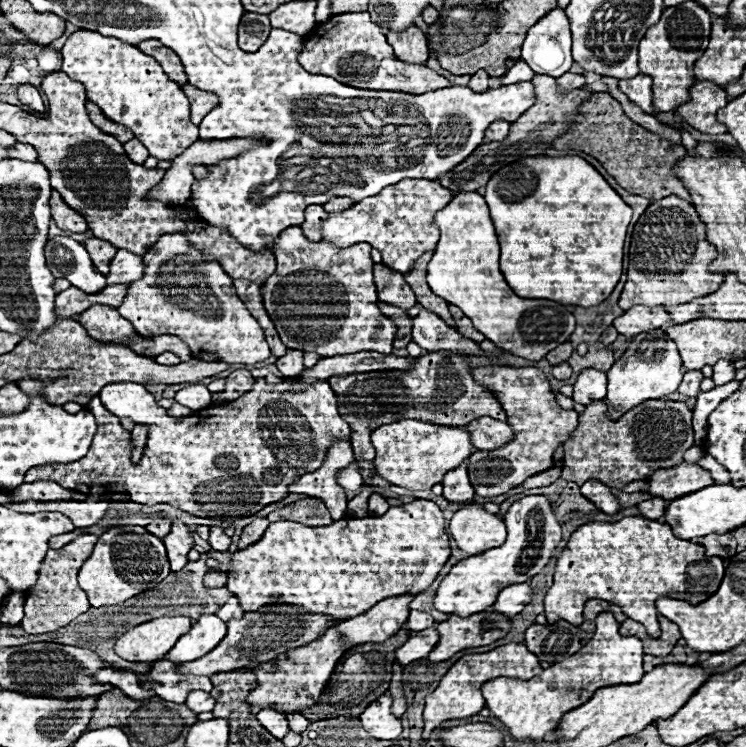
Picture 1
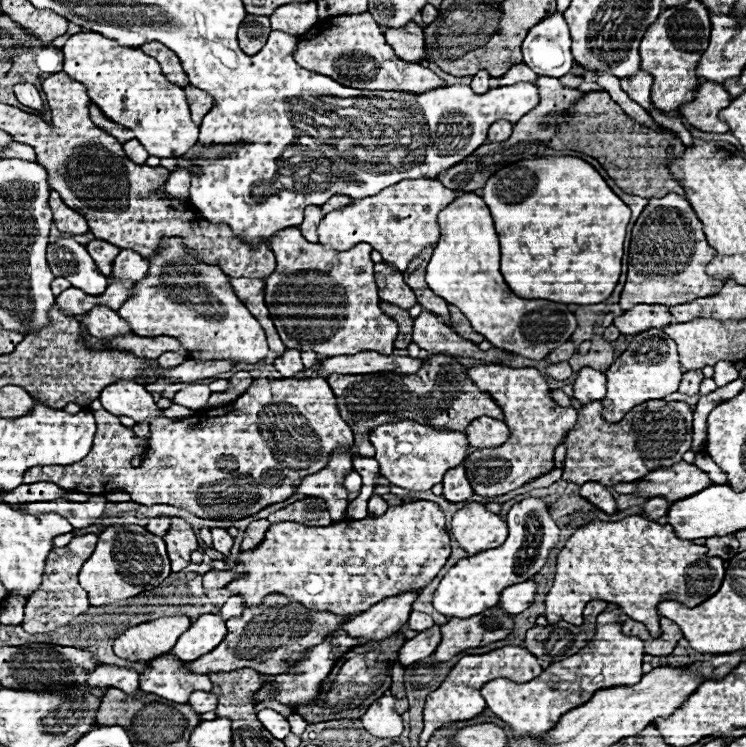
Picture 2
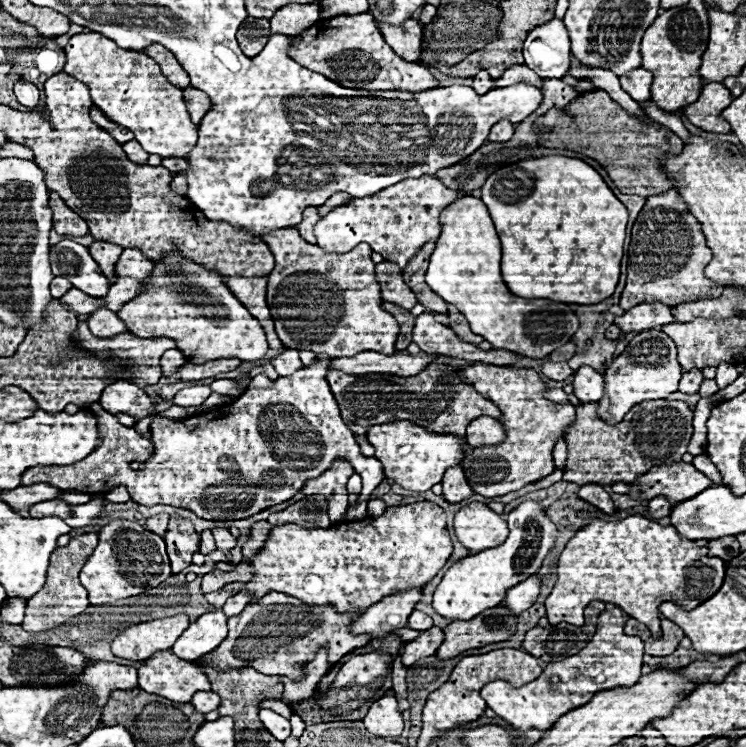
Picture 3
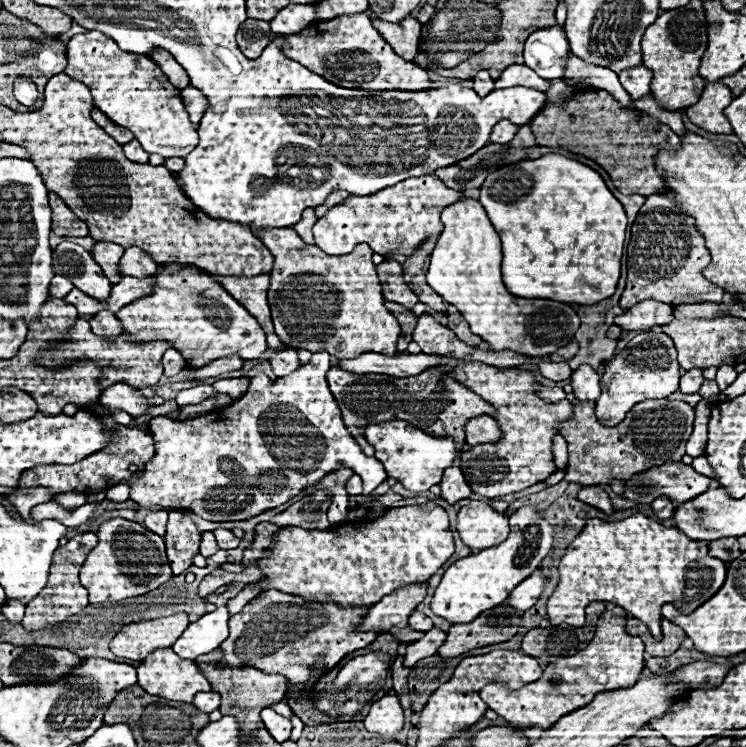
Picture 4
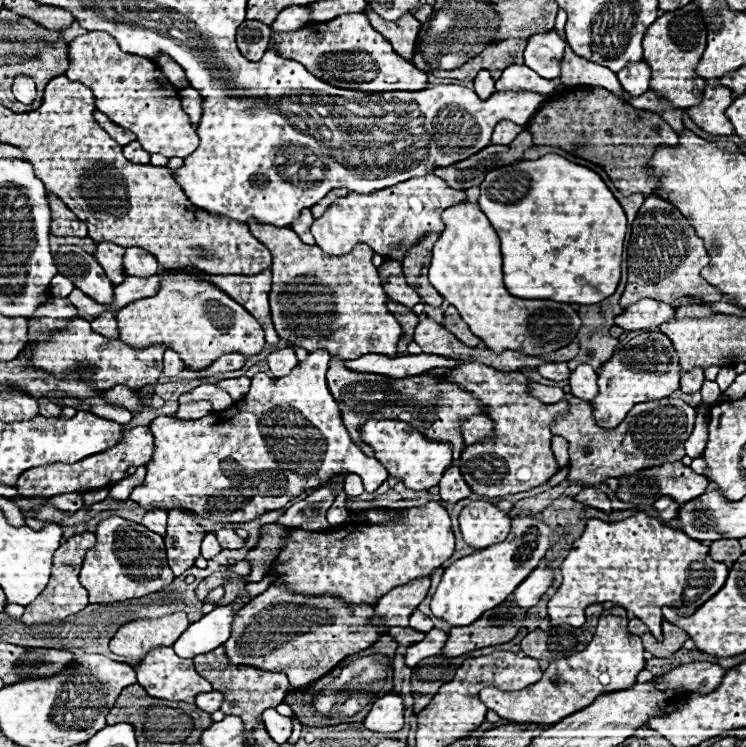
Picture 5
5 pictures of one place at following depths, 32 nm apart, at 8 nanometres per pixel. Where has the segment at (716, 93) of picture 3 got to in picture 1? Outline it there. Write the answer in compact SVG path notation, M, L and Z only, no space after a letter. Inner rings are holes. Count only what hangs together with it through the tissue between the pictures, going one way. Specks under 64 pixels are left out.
M698 82L690 94L692 98L674 110L674 118L686 120L692 128L706 134L726 134L728 128L716 120L716 112L728 104L724 88L712 82Z

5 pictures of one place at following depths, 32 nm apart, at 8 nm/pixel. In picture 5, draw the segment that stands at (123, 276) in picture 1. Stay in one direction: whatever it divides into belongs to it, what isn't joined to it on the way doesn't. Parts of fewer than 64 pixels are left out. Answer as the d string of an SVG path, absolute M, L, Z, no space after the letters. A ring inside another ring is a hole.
M134 246L134 248L126 250L124 270L126 270L126 274L140 274L140 276L148 278L152 274L158 274L160 266L158 266L156 258L152 258L152 254Z

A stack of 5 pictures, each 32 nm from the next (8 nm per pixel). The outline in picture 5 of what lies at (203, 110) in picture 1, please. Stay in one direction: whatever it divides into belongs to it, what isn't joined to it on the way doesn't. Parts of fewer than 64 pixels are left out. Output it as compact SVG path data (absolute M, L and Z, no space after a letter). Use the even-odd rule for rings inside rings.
M182 88L180 90L180 104L182 104L182 108L188 114L192 124L200 122L200 116L202 116L202 98L200 98L198 90Z

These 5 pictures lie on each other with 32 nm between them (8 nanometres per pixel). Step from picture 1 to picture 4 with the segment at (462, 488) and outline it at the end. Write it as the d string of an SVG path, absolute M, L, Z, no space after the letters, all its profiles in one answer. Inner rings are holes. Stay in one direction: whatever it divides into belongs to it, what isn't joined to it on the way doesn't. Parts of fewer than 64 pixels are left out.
M456 466L444 470L444 478L440 482L440 488L442 488L442 494L440 496L446 502L450 502L450 504L456 504L458 500L464 500L464 498L468 498L472 494L472 490L466 484L460 468L456 468Z

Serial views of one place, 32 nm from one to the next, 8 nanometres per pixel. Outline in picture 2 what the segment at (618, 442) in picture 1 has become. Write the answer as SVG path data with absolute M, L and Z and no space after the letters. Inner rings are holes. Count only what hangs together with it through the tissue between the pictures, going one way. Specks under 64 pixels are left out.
M648 400L634 406L620 422L610 424L600 416L600 402L584 404L578 410L576 426L566 434L566 462L562 480L574 484L600 482L616 486L640 480L654 468L672 466L682 460L692 442L692 410L686 402Z

